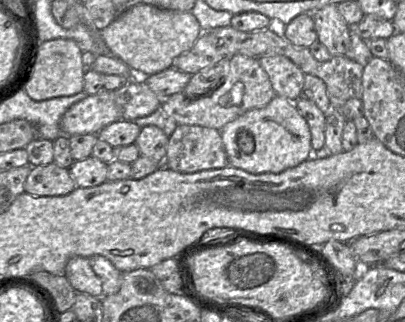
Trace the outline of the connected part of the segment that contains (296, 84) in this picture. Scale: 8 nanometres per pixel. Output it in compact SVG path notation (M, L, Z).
M267 55L260 57L259 62L277 95L290 101L296 101L301 96L305 74L291 59L284 55Z

